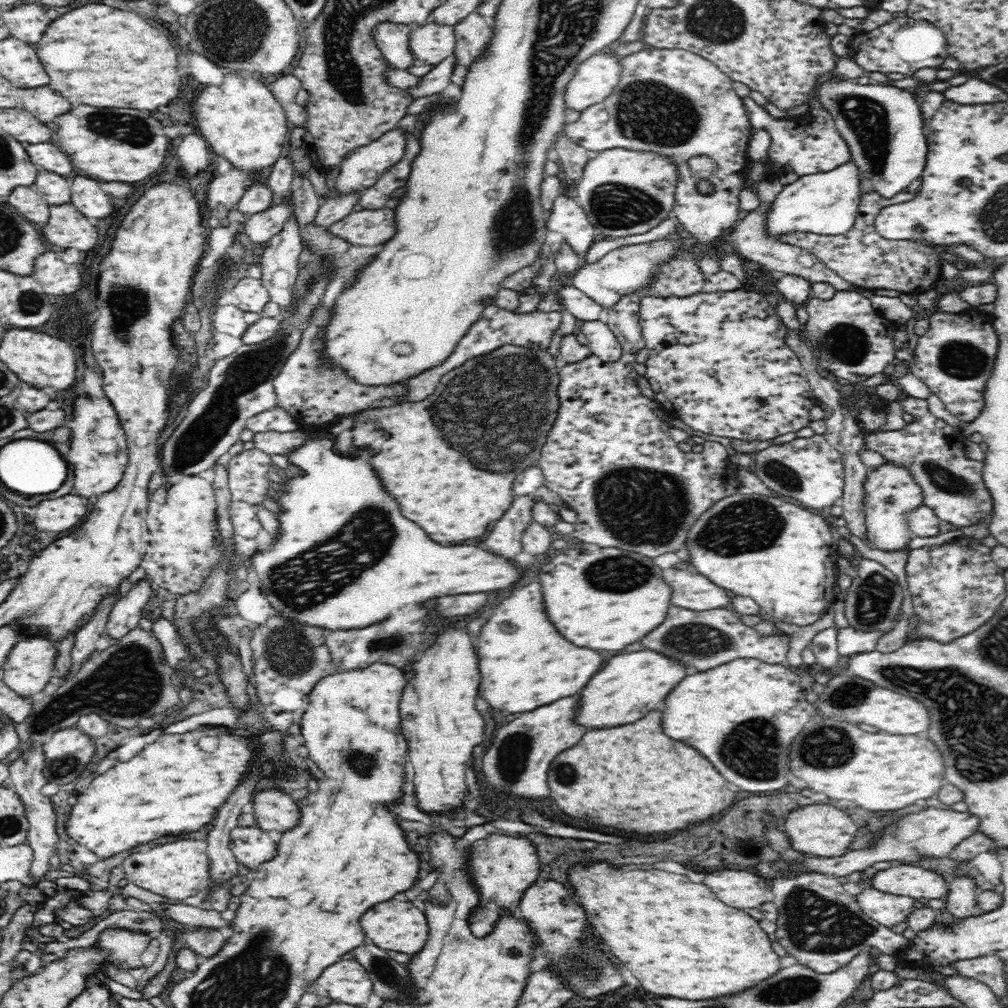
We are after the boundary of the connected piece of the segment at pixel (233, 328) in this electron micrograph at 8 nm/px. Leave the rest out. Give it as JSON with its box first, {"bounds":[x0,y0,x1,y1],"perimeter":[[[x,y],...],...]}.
{"bounds":[212,305,262,338],"perimeter":[[[218,305],[212,315],[212,327],[218,332],[242,338],[244,331],[262,317],[262,312],[246,312],[234,305]]]}

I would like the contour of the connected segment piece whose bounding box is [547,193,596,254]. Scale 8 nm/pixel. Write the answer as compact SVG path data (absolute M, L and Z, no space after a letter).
M560 193L548 213L547 228L564 235L565 243L585 254L595 241L595 227L574 198Z

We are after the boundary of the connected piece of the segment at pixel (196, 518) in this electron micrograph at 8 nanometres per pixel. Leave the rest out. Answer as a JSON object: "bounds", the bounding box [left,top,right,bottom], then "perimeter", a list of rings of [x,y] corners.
{"bounds":[141,475,221,596],"perimeter":[[[183,475],[172,482],[165,502],[156,516],[158,530],[147,532],[150,538],[141,566],[152,582],[177,596],[199,589],[203,576],[221,557],[213,484],[198,475]]]}

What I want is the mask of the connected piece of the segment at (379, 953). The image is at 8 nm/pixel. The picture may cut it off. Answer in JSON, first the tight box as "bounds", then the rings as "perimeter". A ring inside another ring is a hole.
{"bounds":[356,942,418,1004],"perimeter":[[[366,942],[356,950],[356,958],[373,982],[373,993],[383,1002],[394,1004],[416,1004],[418,988],[414,986],[412,974],[406,965],[395,962],[387,950],[378,948],[373,943]]]}

